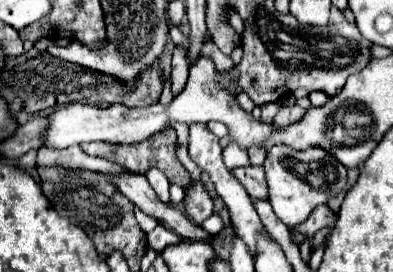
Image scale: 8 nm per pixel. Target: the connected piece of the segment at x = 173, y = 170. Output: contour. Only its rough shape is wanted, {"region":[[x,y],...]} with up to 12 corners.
{"region":[[175,130],[139,144],[81,144],[91,156],[135,174],[159,168],[169,184],[187,188],[189,172],[175,156]]}

